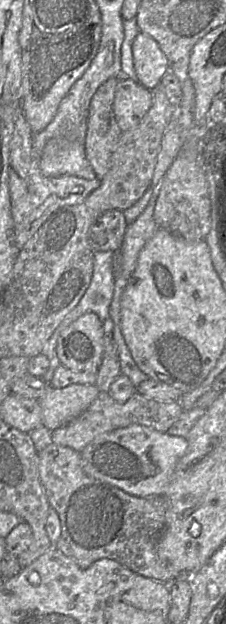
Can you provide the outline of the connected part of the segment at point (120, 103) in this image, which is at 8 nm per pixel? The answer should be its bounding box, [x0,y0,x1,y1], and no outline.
[114,80,152,132]

